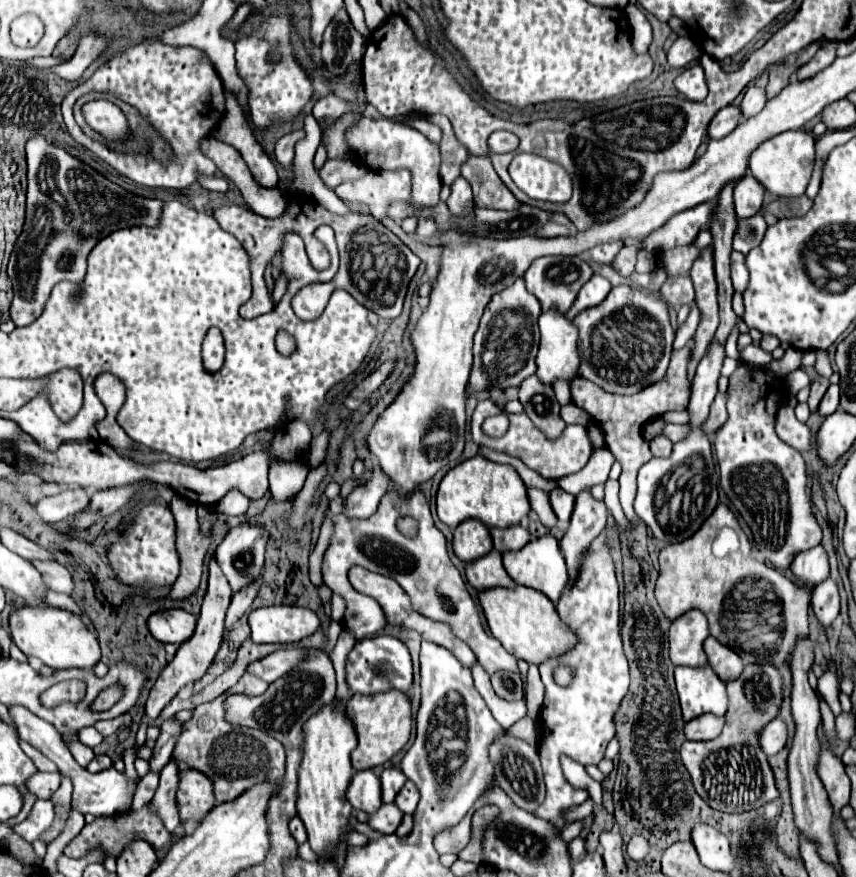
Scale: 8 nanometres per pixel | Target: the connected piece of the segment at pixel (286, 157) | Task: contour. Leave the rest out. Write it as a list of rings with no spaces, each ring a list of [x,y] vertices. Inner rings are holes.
[[[296,130],[296,132],[290,132],[286,136],[282,136],[278,142],[276,142],[276,160],[282,164],[282,166],[290,166],[292,164],[292,158],[294,158],[294,144],[304,138],[304,130]]]

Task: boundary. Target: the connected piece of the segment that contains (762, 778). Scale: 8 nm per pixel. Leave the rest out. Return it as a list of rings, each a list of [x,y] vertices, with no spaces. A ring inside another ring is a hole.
[[[748,664],[740,678],[726,684],[730,706],[726,724],[718,738],[708,742],[684,742],[682,762],[688,768],[696,792],[714,810],[740,814],[764,806],[780,796],[768,756],[758,746],[758,732],[774,720],[782,706],[782,676],[772,664]]]

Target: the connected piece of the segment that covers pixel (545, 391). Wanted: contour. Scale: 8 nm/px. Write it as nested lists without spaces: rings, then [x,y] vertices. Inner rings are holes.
[[[530,376],[522,382],[522,386],[518,390],[518,400],[522,402],[528,418],[548,438],[558,438],[562,434],[566,424],[560,418],[560,404],[554,396],[552,386],[542,384],[536,376]]]

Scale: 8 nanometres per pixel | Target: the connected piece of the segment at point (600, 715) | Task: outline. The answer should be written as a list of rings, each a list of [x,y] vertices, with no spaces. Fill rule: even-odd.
[[[606,542],[598,550],[586,550],[586,556],[582,556],[582,568],[578,570],[570,592],[560,598],[556,610],[560,618],[580,636],[580,644],[568,650],[566,654],[540,664],[540,676],[546,686],[546,696],[540,712],[542,742],[538,752],[544,768],[546,800],[542,806],[538,806],[534,814],[560,828],[560,814],[566,808],[578,806],[588,798],[588,792],[568,784],[562,774],[560,756],[566,754],[584,766],[598,764],[604,758],[604,750],[614,738],[614,714],[622,698],[626,696],[630,684],[628,662],[622,652],[620,640],[618,582],[614,576],[614,562]],[[560,664],[572,666],[574,670],[574,678],[568,686],[560,686],[554,680],[554,668]]]

